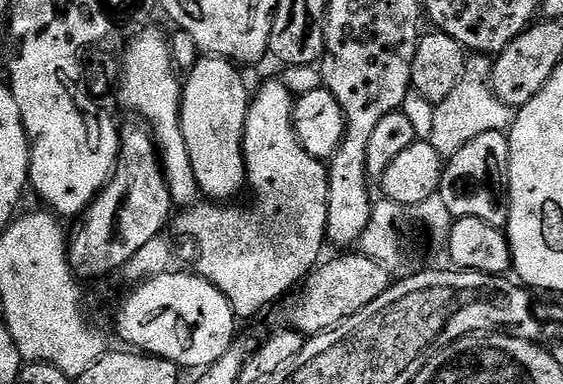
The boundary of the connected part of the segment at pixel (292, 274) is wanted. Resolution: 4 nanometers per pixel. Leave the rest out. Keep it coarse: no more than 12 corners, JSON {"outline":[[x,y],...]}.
{"outline":[[265,81],[244,129],[253,210],[174,218],[195,273],[252,318],[316,269],[328,168],[293,91]]}

